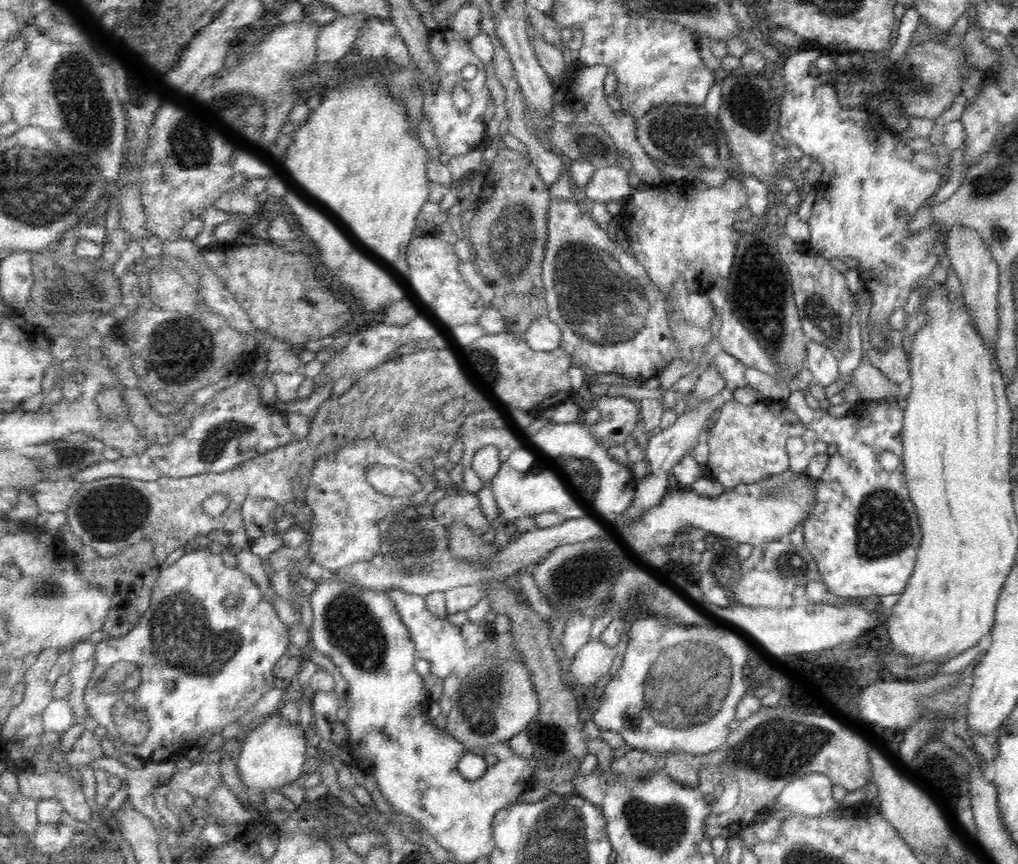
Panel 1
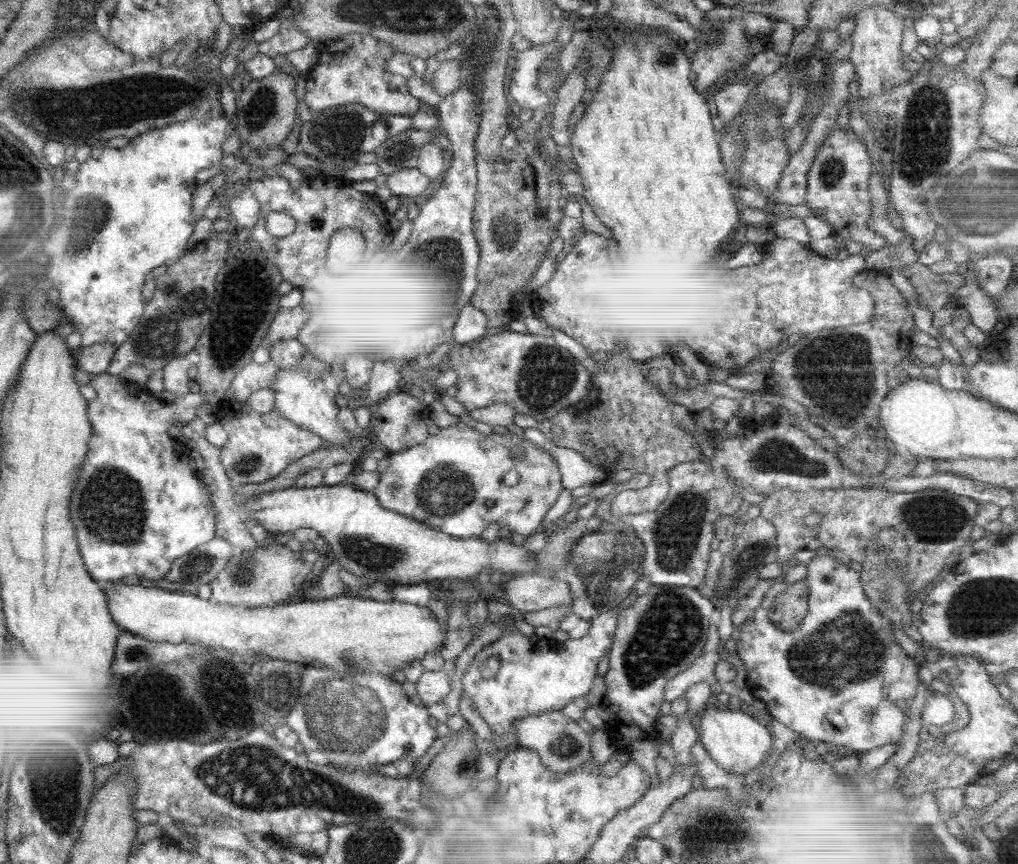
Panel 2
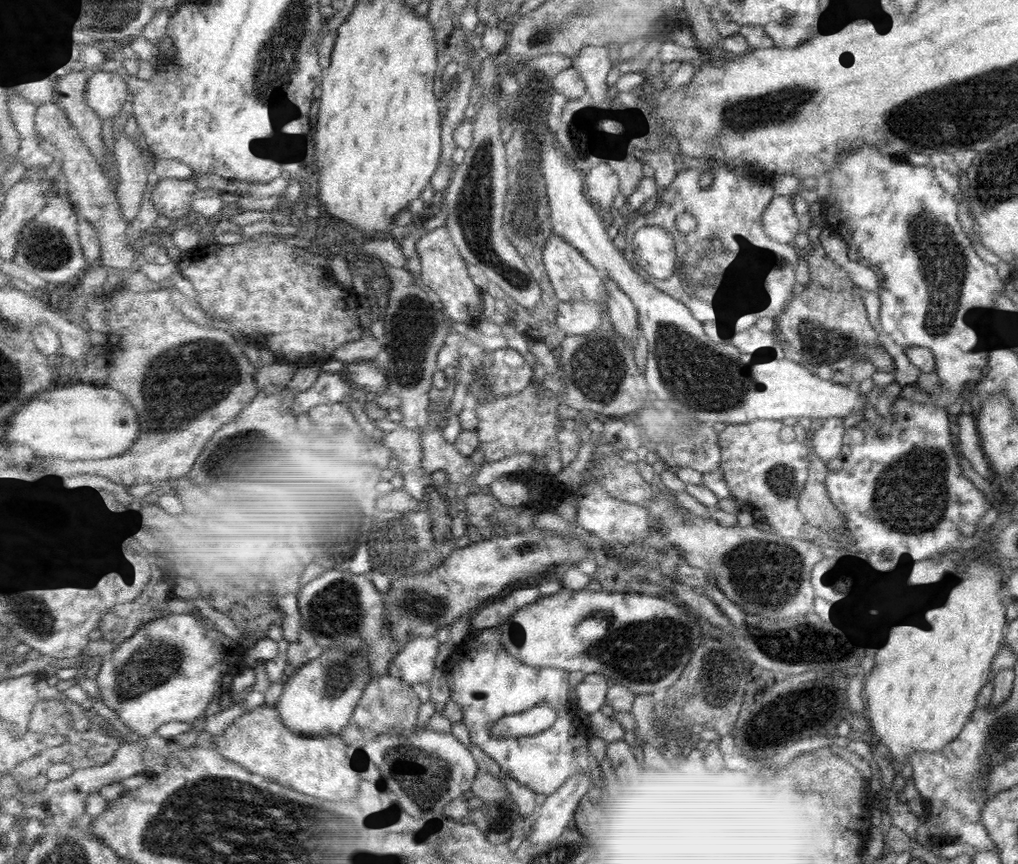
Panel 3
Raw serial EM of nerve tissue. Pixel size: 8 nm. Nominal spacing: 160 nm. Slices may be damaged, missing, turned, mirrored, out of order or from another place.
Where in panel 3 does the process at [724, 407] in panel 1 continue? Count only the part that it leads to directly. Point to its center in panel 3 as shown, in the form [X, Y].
[766, 476]

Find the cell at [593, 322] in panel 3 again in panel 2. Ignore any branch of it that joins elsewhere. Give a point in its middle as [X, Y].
[470, 326]

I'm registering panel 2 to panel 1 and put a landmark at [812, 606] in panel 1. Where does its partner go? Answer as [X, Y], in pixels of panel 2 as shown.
[191, 599]

